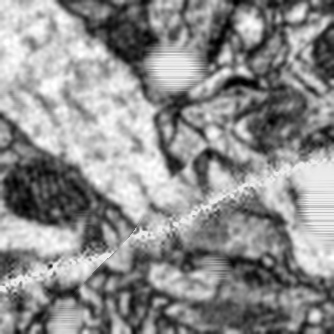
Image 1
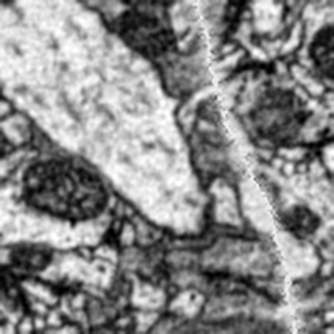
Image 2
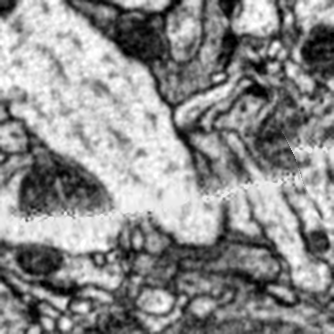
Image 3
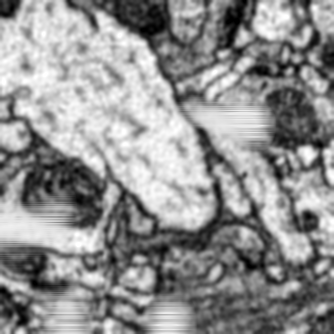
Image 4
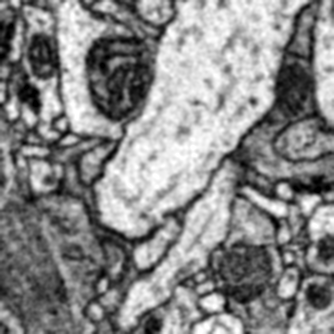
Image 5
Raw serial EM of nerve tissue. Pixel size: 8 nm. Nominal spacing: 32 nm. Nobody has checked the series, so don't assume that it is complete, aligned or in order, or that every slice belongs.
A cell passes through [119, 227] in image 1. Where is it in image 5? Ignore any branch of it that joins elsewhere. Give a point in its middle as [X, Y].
[90, 165]

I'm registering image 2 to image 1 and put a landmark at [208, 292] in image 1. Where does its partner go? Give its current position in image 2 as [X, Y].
[194, 312]

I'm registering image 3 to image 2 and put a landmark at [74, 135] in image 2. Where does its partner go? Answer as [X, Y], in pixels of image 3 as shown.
[70, 141]

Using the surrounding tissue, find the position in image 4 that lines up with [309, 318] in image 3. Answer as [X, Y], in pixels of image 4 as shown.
[297, 295]

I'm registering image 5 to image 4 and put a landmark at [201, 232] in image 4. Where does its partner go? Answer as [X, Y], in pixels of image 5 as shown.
[107, 224]

